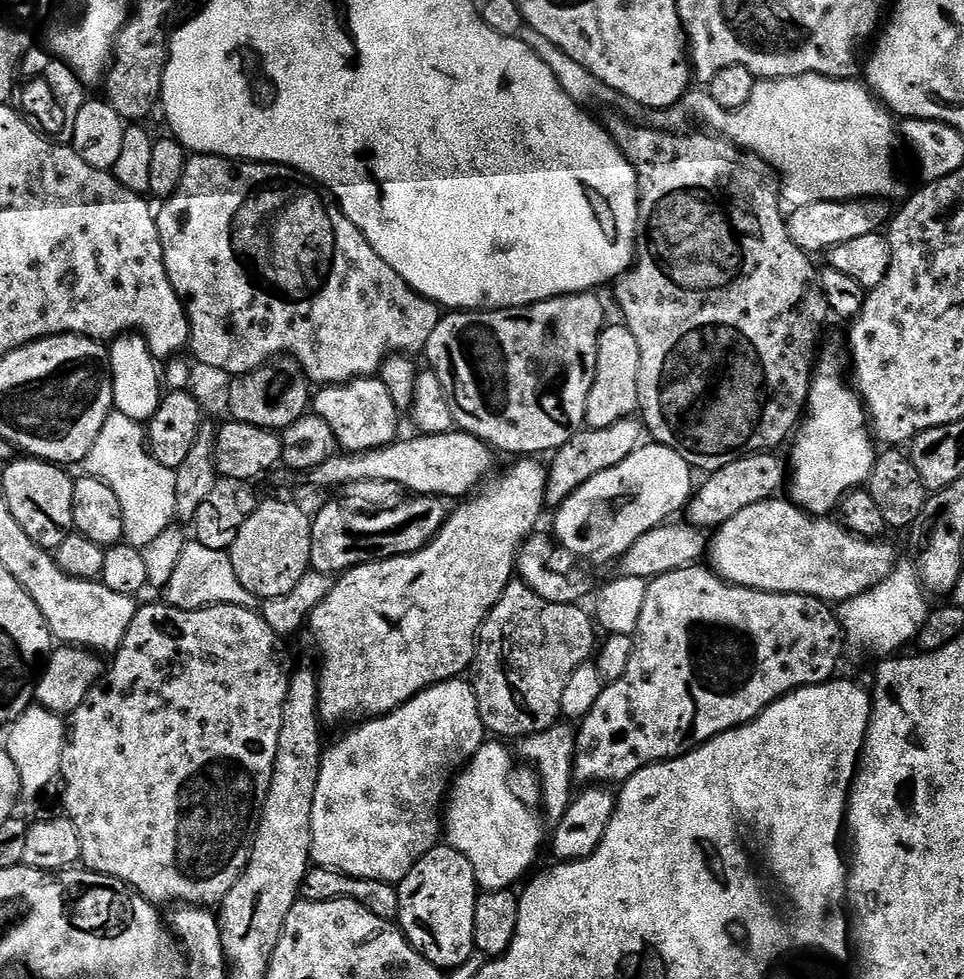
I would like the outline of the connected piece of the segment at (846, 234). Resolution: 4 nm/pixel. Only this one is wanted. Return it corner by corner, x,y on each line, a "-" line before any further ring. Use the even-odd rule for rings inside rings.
819,200
808,204
795,205
787,213
790,238
803,252
809,254
827,254
833,248
842,246
842,242
850,242
854,238
866,238
866,234
880,232
889,223
889,201
878,200

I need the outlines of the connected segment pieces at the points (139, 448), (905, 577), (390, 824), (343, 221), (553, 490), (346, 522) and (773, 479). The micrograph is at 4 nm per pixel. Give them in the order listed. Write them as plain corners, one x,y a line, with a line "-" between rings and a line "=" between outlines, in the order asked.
113,411
84,461
85,473
106,482
122,505
125,543
143,549
175,523
177,476
175,469
162,466
147,446
141,423
=
897,563
895,570
869,592
863,592
858,598
843,601
839,605
838,615
844,639
851,647
853,644
868,656
895,657
901,650
907,649
904,647
911,645
918,630
922,630
922,622
926,622
930,611
927,599
929,597
920,584
915,563
=
457,678
435,684
410,698
402,706
395,708
390,714
378,716
374,720
357,723
353,732
348,732
337,744
327,745
320,758
320,773
317,785
314,786
314,806
310,810
310,850
311,863
318,868
331,872
340,872
343,876
352,876
356,880
381,880
383,884
399,885
401,880
410,874
410,870
432,848
437,847
442,836
442,801
450,791
450,785
460,769
471,760
474,753
486,742
486,729
480,711
478,698
467,679
=
196,154
189,159
178,190
161,204
164,205
158,208
155,218
166,262
166,274
180,295
180,301
184,303
184,313
188,316
188,348
196,355
194,357
197,361
224,370
235,378
285,356
299,362
300,369
313,385
327,386
375,377
389,356
423,353
427,349
430,334
434,334
442,315
440,305
417,294
395,270
390,270
390,266
378,258
378,250
366,242
362,230
358,230
358,226
354,226
354,222
342,214
335,200
293,168
284,164
261,164
247,160
228,160
224,156
=
636,418
614,422
614,426
605,428
585,427
574,433
570,442
556,449
551,457
552,465
550,463
547,465
548,485
544,491
545,505
560,505
563,500
570,498
570,494
574,494
574,490
578,490
578,486
594,478
594,474
602,474
602,470
610,470
610,466
618,466
618,462
630,458
630,454
634,454
636,449
641,447
645,436
646,429
=
416,496
406,500
373,511
376,512
373,516
364,512
347,512
340,504
328,504
320,513
315,513
310,542
311,571
336,578
363,564
388,560
391,556
409,556
411,552
426,547
448,519
449,509
444,509
443,499
434,496
=
753,454
727,464
725,468
711,473
704,485
695,489
694,495
686,505
687,523
701,530
721,528
734,514
746,510
746,506
754,506
763,500
771,500
777,495
779,488
786,484
786,464
776,454

